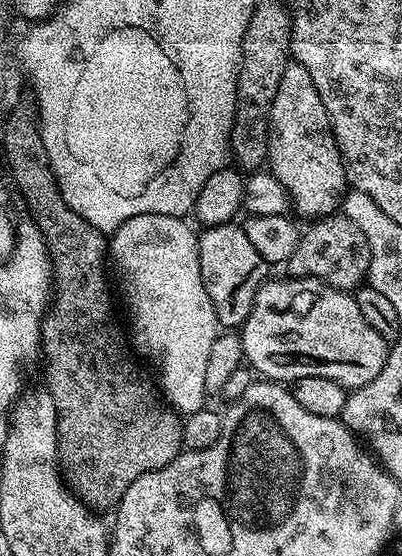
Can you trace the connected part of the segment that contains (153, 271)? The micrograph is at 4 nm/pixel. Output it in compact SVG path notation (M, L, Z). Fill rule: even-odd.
M148 213L124 221L124 225L114 230L108 239L108 259L113 274L114 271L118 274L126 307L130 310L130 327L134 330L133 350L154 362L154 367L158 370L156 383L165 402L183 416L196 413L201 407L207 406L208 392L204 385L204 373L208 373L208 357L212 354L212 345L220 333L216 309L212 309L212 297L208 297L208 289L204 289L204 277L200 273L198 235L186 222L180 215Z

